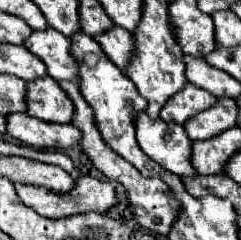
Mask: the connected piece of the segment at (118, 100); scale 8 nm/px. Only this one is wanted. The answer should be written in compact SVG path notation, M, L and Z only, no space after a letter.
M80 31L70 41L72 41L72 57L76 57L76 61L80 61L80 93L82 93L82 97L86 99L86 103L94 111L96 127L98 127L102 139L120 157L124 157L128 163L132 163L144 177L160 177L162 181L166 181L168 187L176 189L178 197L182 197L186 193L186 189L184 189L180 177L168 173L164 167L160 167L150 157L146 157L142 153L142 149L138 147L138 143L136 143L136 137L134 137L134 113L146 109L146 99L142 99L138 89L134 87L134 83L120 69L116 69L116 65L112 65L112 61L108 61L104 51L100 49L100 45L92 37L88 37L86 33Z

